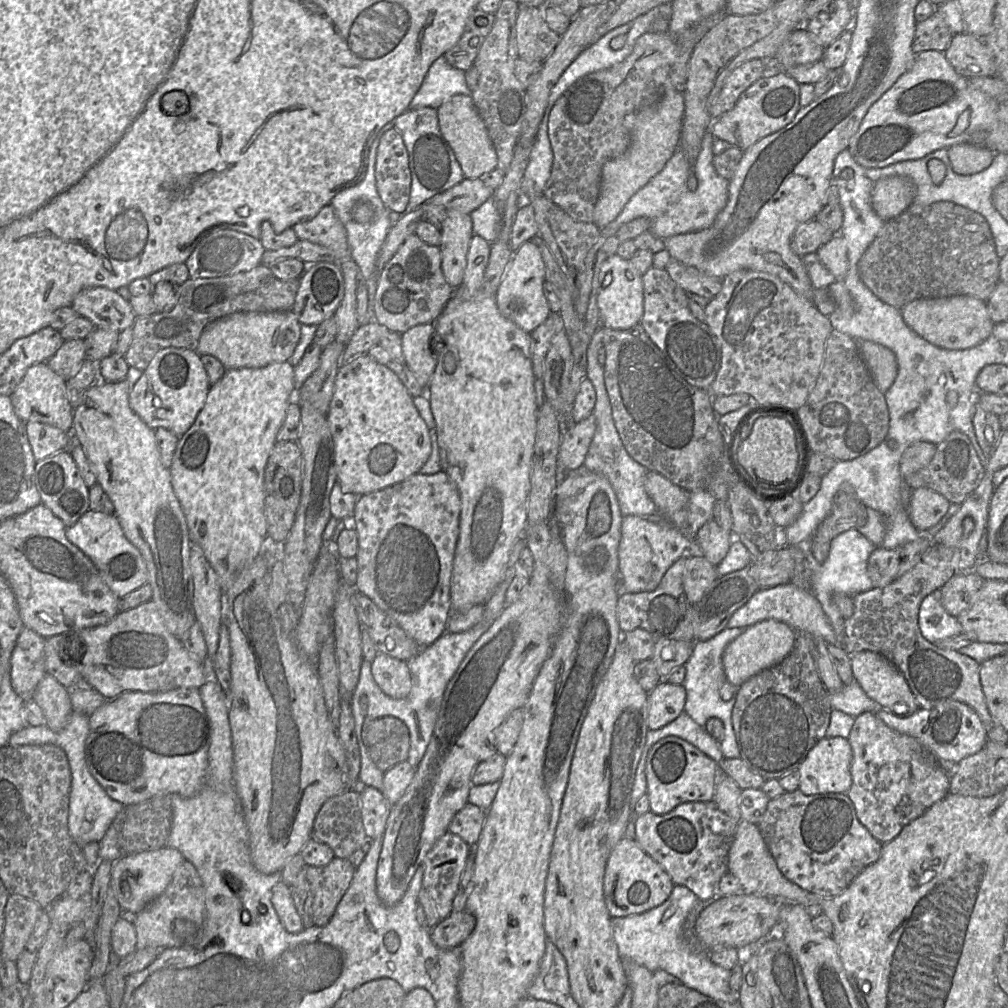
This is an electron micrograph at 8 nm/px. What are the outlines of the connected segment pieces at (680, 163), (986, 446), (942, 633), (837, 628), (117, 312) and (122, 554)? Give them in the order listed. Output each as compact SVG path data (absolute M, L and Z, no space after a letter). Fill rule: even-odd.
M710 131L705 133L694 164L689 162L678 147L663 169L629 199L615 220L602 229L603 236L614 235L623 224L639 217L648 218L651 222L649 231L662 239L710 227L727 203L730 180L718 175L714 168L712 151L714 139ZM692 169L697 178L697 188L694 191L687 187L687 179Z
M976 400L973 427L977 441L985 456L989 458L996 451L1003 428L996 414L985 410Z
M940 589L926 596L921 602L918 626L922 636L932 644L963 632L957 618L951 616L942 606Z
M856 529L847 530L836 536L830 542L830 552L827 560L814 567L810 592L822 606L835 634L843 641L845 618L833 604L833 593L842 593L850 597L873 589L872 581L868 575L867 565L870 555L877 549L863 534Z
M104 287L82 290L74 298L71 308L73 308L79 316L90 320L96 328L114 330L118 332L121 332L128 327L132 327L137 318L129 301L123 299L116 290L110 290Z
M88 510L66 530L67 539L86 554L99 570L103 580L120 599L148 582L146 563L139 550L126 538L114 514Z

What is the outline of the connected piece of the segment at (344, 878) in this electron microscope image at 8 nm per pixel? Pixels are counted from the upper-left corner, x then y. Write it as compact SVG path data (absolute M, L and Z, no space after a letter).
M333 858L323 867L307 867L306 877L313 895L313 923L325 926L349 888L356 867L348 859Z

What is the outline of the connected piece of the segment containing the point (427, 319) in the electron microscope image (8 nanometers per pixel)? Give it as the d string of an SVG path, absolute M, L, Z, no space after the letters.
M412 234L378 275L373 319L399 334L418 324L434 323L454 292L441 268L441 251Z

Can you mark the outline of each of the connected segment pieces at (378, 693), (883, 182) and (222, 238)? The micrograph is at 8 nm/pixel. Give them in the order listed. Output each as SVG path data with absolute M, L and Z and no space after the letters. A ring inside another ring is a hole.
M517 563L515 566L507 568L504 580L485 603L483 618L476 626L460 633L450 633L446 631L433 644L422 647L417 655L409 661L406 661L412 681L411 689L407 697L403 699L394 699L384 694L373 679L371 663L366 660L362 661L356 688L350 696L355 735L360 754L360 771L358 775L359 787L371 786L380 791L383 787L384 772L379 770L371 761L362 741L362 727L366 721L371 721L384 716L392 716L401 720L407 726L410 736L407 761L415 768L418 766L432 737L443 694L448 682L457 671L470 648L489 629L495 619L506 607L506 591L518 572ZM362 695L366 696L366 705L361 705L360 703Z
M887 177L876 182L871 194L871 204L876 214L889 222L913 203L916 189L913 182L906 177Z
M232 229L212 230L197 244L185 264L191 279L225 277L260 265L264 252L260 240L250 235Z

